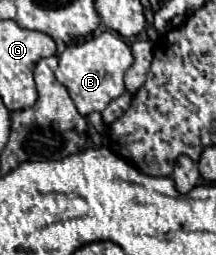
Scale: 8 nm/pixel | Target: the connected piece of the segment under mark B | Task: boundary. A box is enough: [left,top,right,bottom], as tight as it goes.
[55,32,133,116]

